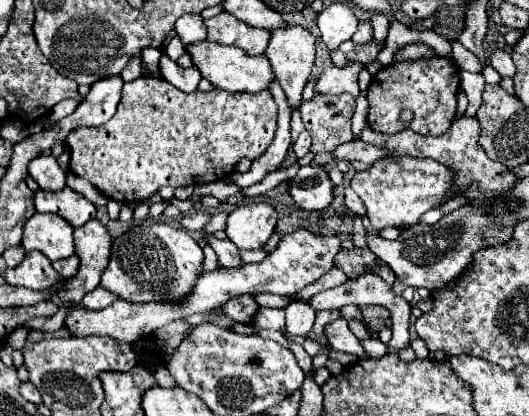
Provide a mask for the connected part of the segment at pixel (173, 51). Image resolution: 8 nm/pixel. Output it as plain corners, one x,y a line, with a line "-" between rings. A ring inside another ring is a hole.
174,36
174,38
166,44
166,54
168,54
172,60
178,60
178,58
184,54
184,44
182,44
180,36

